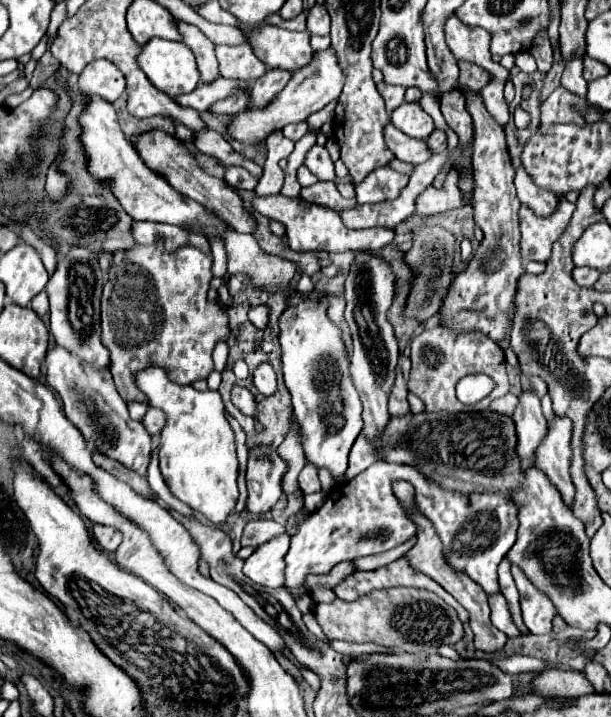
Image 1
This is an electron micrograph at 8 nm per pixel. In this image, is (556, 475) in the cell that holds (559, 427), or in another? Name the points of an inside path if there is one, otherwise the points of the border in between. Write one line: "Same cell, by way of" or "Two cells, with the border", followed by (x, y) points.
Same cell, by way of (551, 452), (551, 470)

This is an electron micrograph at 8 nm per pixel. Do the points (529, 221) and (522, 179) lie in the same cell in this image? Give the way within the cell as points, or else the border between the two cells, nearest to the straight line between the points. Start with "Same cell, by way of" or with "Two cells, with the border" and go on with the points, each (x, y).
Two cells, with the border (521, 204), (531, 207), (536, 212), (536, 215), (545, 217), (551, 215), (556, 210), (558, 204), (557, 196)

